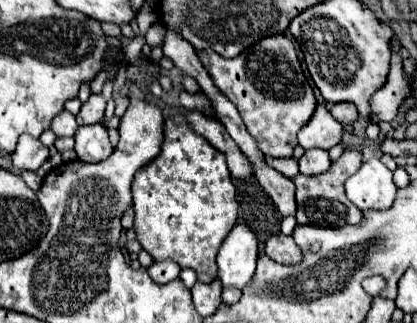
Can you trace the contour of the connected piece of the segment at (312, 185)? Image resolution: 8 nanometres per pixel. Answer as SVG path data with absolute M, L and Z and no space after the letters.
M345 150L339 160L331 164L331 168L323 174L315 176L305 176L297 174L293 180L297 188L297 224L311 224L311 226L321 226L321 228L333 228L333 226L347 226L347 224L359 224L361 222L361 210L349 202L345 196L345 180L359 170L363 164L363 154L359 150Z

